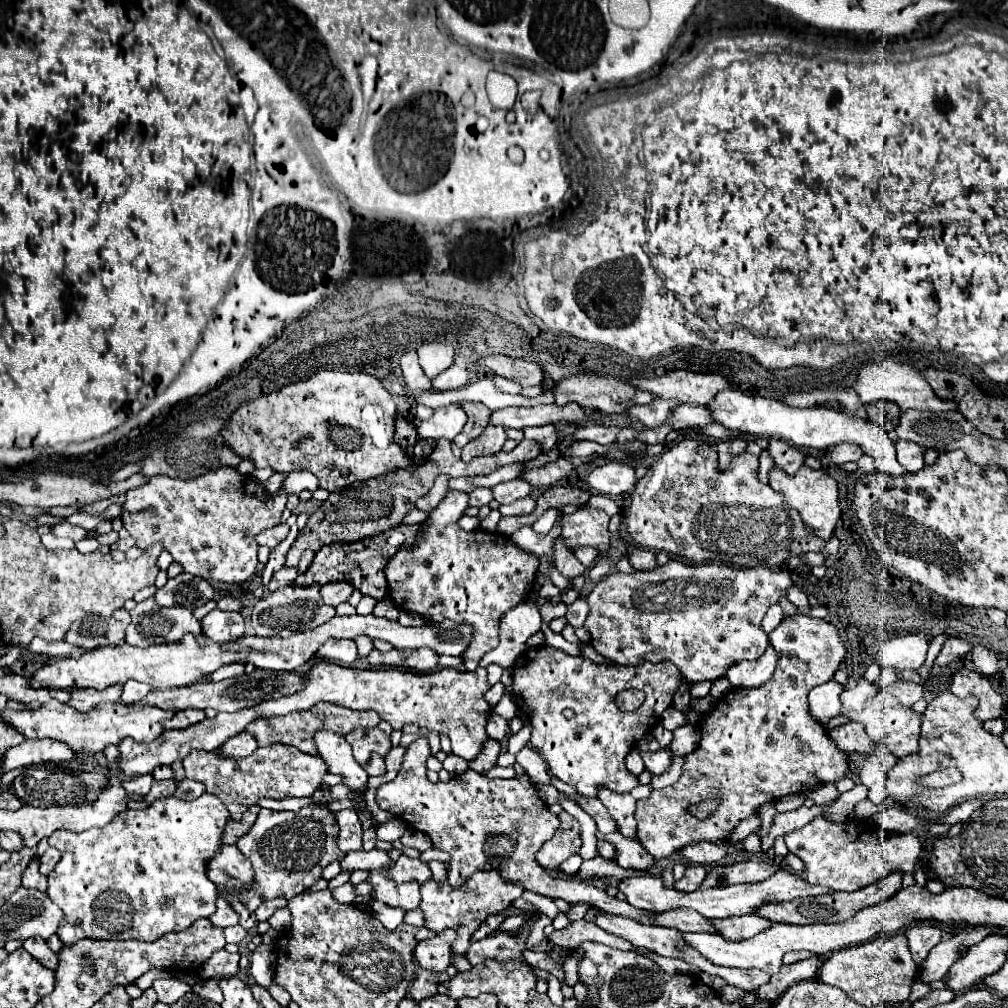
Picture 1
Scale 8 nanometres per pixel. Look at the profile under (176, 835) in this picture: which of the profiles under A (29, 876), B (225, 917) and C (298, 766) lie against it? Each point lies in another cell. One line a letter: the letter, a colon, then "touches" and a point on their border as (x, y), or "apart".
A: touches (47, 885)
B: touches (215, 907)
C: touches (221, 801)

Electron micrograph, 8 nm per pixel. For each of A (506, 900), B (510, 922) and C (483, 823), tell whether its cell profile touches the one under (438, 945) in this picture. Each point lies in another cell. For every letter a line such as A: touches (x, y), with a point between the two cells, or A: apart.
A: touches (454, 937)
B: apart
C: apart

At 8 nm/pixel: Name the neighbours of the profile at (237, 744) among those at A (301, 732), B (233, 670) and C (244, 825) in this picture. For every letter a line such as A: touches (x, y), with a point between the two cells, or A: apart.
A: touches (254, 736)
B: apart
C: apart

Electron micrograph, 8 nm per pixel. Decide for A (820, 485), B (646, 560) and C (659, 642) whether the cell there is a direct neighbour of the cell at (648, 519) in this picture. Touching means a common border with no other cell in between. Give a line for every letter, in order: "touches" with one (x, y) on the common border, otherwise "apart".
A: touches (795, 512)
B: touches (644, 548)
C: touches (717, 563)

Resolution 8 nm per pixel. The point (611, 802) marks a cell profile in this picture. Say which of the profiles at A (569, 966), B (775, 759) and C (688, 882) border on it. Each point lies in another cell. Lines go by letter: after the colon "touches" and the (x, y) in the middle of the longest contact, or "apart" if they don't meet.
A: apart
B: touches (635, 820)
C: apart

